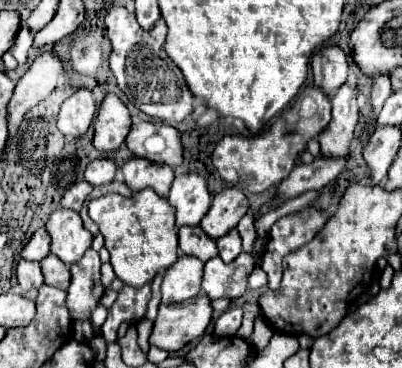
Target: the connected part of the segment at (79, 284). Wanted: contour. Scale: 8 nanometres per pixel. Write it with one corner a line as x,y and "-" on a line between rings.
88,249
80,261
70,265
70,271
72,281
66,299
70,315
72,319
90,319
90,311
98,305
98,299
104,293
100,283
100,255
94,249

